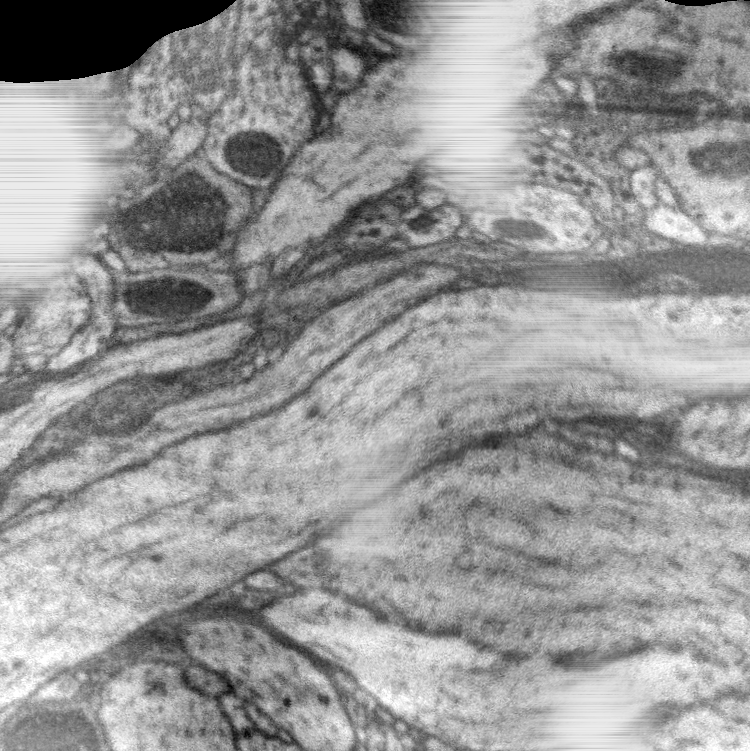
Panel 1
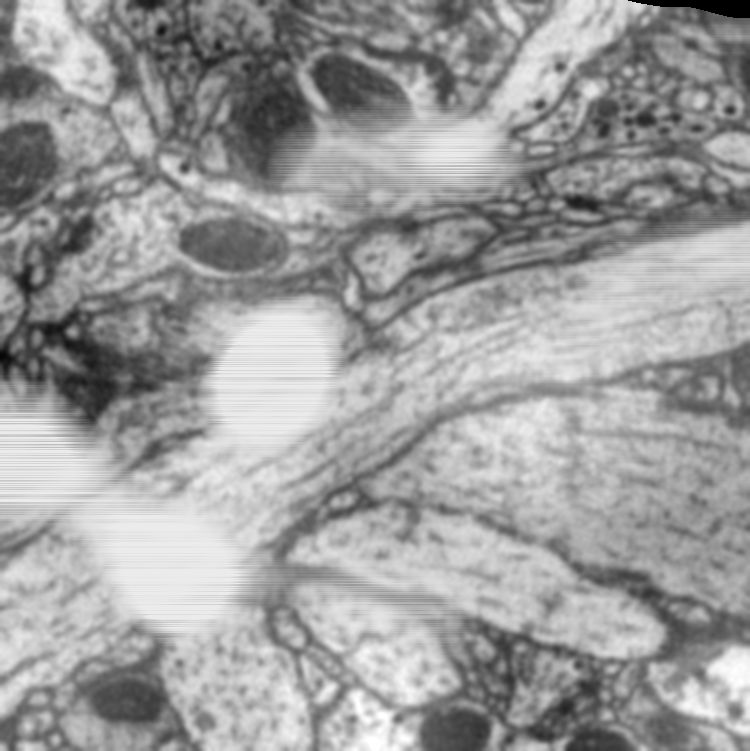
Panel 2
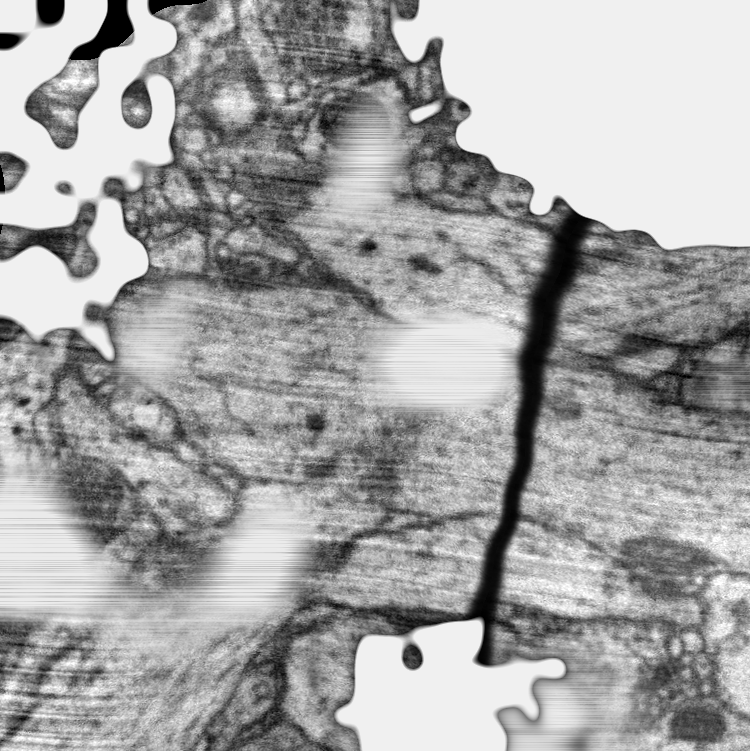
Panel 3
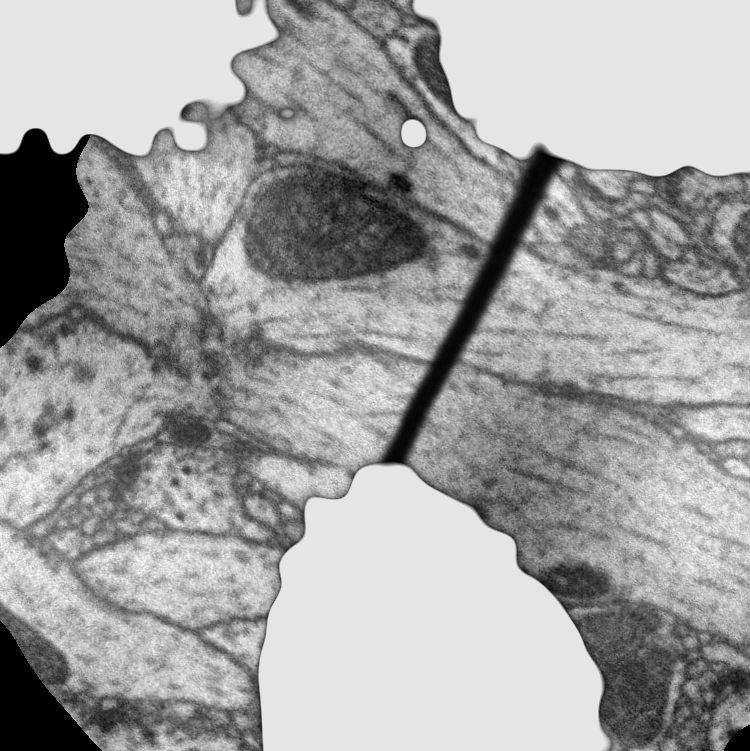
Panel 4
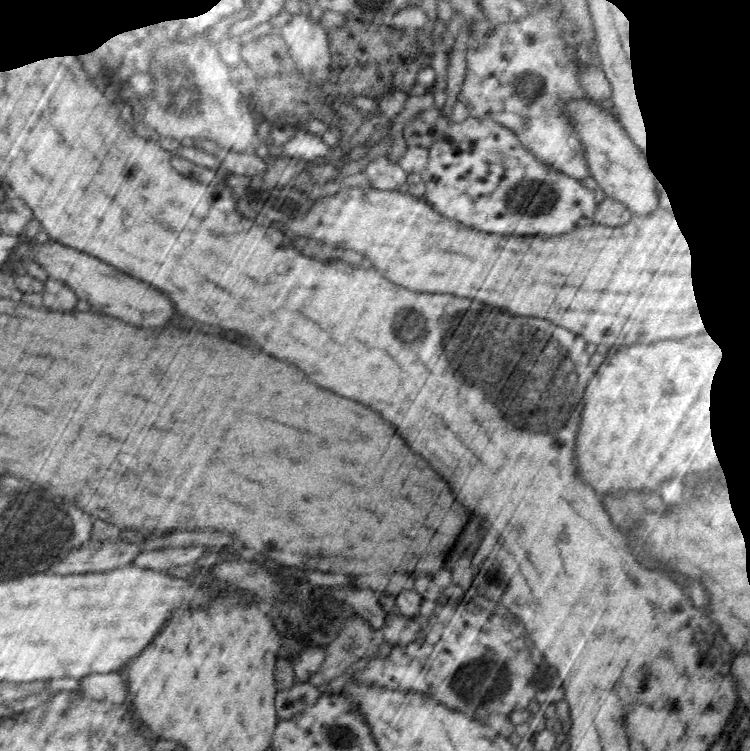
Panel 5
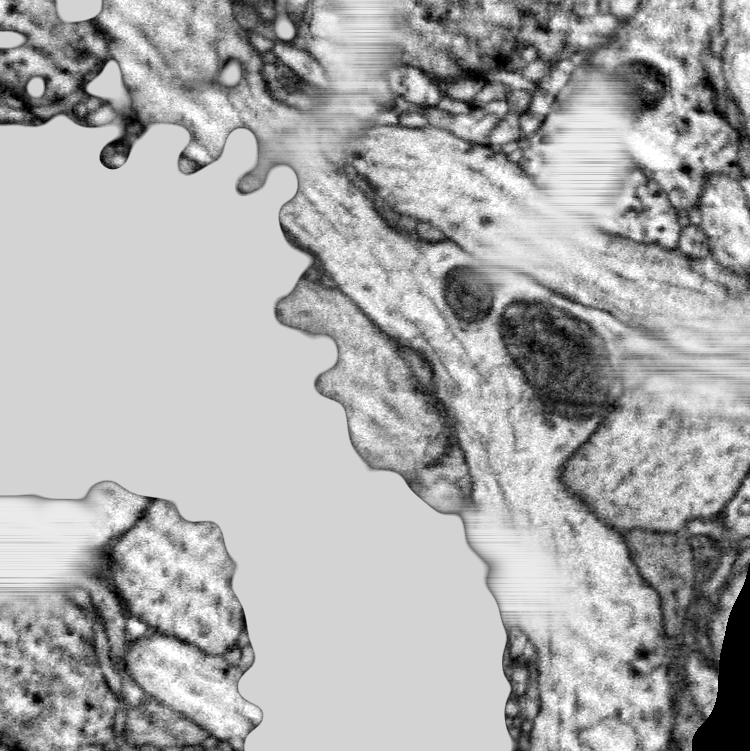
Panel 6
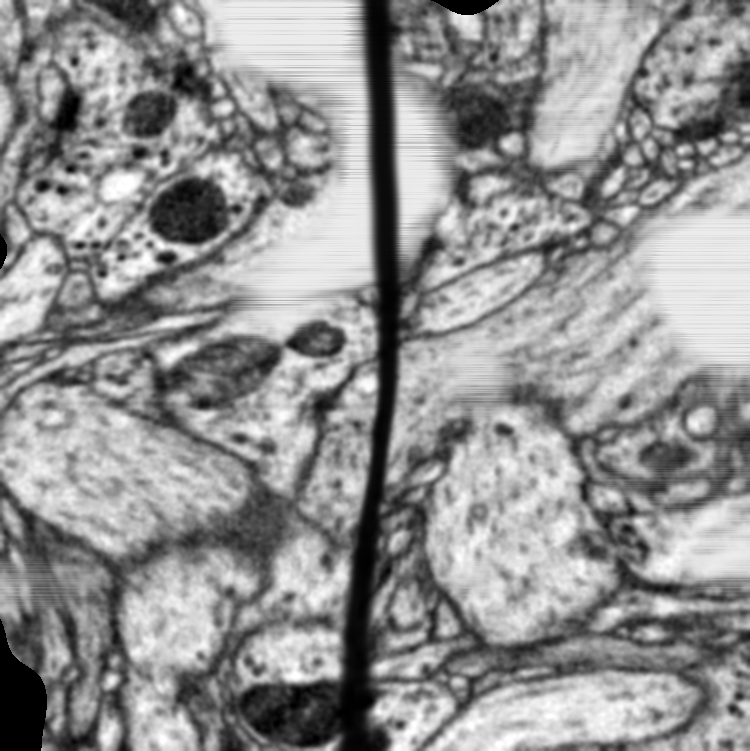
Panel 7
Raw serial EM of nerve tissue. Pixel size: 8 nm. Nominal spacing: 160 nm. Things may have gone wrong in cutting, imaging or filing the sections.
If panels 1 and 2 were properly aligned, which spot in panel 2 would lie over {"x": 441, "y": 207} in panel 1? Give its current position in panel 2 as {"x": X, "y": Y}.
{"x": 539, "y": 182}

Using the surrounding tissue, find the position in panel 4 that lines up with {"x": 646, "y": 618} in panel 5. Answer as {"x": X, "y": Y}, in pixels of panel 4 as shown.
{"x": 103, "y": 350}

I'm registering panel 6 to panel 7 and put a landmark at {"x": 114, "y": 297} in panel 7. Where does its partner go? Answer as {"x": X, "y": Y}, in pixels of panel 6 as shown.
{"x": 658, "y": 270}

